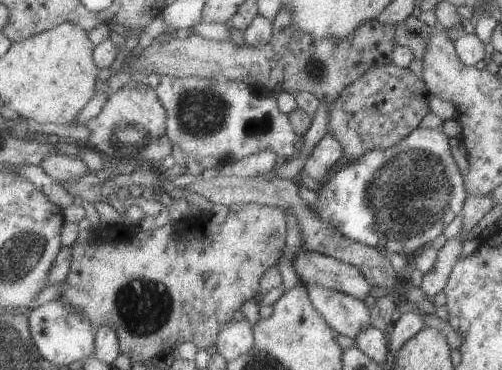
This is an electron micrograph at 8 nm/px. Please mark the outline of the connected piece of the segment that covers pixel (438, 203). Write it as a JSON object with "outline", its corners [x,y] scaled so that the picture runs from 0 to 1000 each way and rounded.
{"outline":[[[878,346],[827,349],[791,395],[735,408],[723,427],[687,446],[671,473],[655,481],[631,524],[633,554],[620,562],[622,570],[693,646],[791,686],[819,686],[859,662],[906,586],[920,578],[926,527],[932,527],[928,511],[906,511],[902,484],[914,489],[916,459],[900,419],[896,376]]]}

